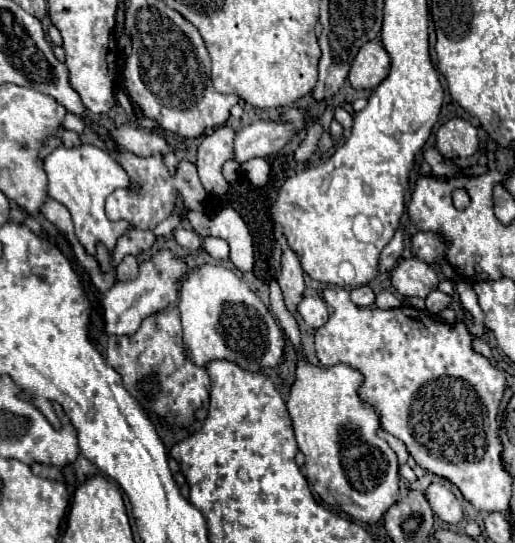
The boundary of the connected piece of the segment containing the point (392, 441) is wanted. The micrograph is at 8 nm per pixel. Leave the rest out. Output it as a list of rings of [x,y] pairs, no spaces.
[[[381,430],[381,438],[385,438],[385,440],[389,442],[389,446],[397,452],[399,464],[407,464],[407,460],[409,460],[409,450],[407,450],[407,446],[405,446],[399,438],[391,436],[391,434],[389,434],[389,432],[385,432],[385,430]]]

